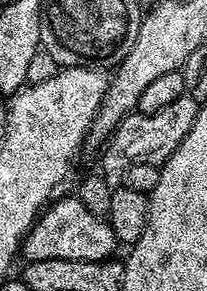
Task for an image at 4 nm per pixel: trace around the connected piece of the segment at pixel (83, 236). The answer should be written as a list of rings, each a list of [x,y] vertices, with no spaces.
[[[75,196],[58,197],[41,211],[33,227],[21,244],[20,253],[25,262],[35,260],[83,260],[84,262],[104,262],[114,257],[113,249],[119,246],[117,237],[106,219],[91,216],[87,208]]]

